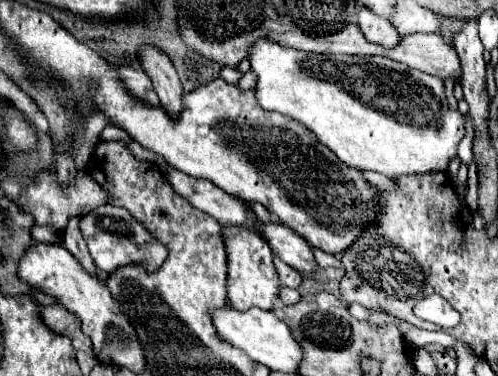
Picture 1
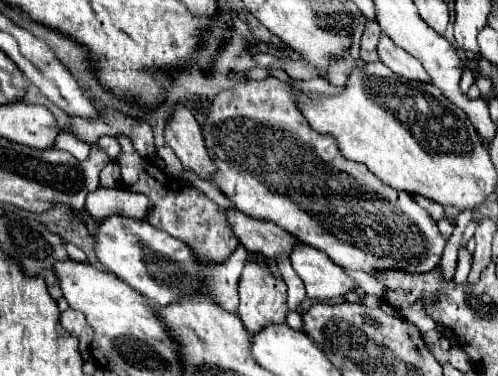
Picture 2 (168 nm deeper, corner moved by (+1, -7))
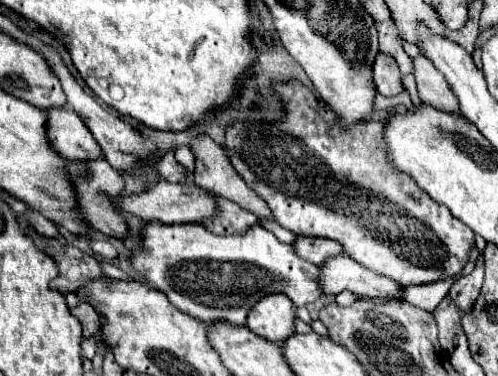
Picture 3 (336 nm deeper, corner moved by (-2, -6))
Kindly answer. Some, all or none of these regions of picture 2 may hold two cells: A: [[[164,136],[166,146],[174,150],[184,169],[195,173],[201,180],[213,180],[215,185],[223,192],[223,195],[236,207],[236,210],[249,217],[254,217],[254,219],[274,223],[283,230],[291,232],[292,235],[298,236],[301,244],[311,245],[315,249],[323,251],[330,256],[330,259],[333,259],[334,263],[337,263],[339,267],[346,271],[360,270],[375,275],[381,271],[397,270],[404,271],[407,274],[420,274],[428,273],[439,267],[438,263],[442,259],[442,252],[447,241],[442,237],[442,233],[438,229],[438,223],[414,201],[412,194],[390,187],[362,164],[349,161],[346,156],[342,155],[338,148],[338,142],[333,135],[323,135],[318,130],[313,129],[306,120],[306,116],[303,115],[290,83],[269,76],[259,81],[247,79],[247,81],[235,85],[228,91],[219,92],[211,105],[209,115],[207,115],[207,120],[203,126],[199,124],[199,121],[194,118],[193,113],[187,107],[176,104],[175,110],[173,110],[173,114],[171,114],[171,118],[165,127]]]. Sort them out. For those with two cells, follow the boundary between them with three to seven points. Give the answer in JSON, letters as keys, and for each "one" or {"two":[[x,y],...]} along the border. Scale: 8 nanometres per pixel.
{"A":{"two":[[201,126],[205,147],[217,169],[213,174],[213,179]]}}

